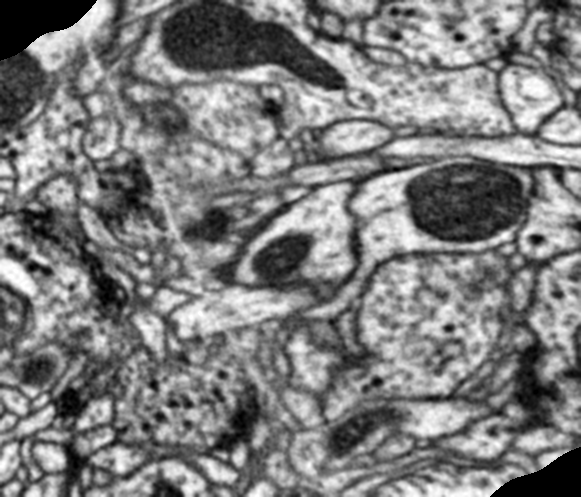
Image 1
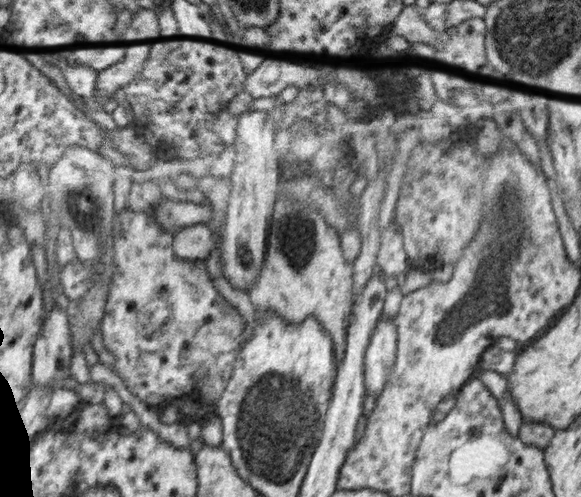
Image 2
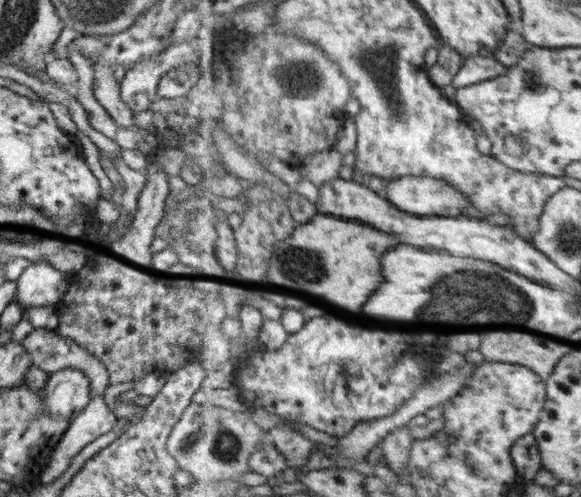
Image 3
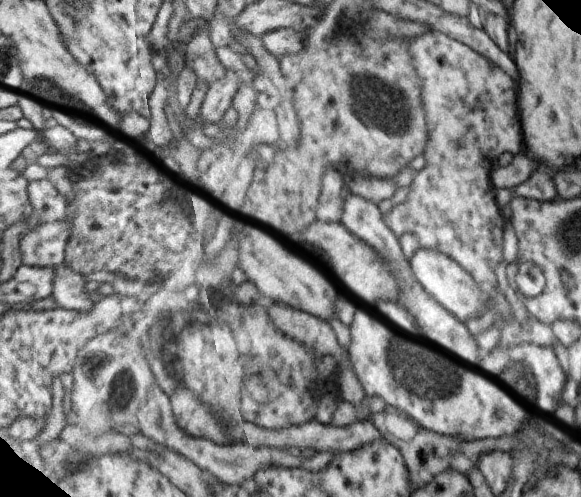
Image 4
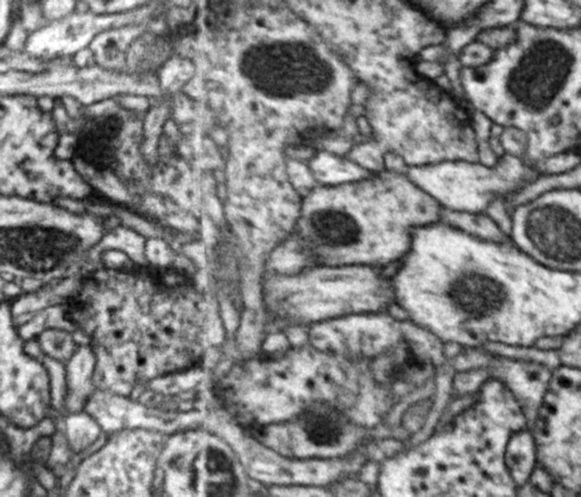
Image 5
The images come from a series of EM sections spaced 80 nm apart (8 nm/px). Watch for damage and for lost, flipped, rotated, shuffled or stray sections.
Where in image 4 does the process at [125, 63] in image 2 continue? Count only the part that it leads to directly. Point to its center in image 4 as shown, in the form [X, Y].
[50, 206]

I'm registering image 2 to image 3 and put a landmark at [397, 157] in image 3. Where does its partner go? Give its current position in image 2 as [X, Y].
[412, 335]

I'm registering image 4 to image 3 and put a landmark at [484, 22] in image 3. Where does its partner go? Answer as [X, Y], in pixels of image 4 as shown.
[571, 155]

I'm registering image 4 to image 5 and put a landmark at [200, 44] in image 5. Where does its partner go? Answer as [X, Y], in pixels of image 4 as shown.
[317, 35]

